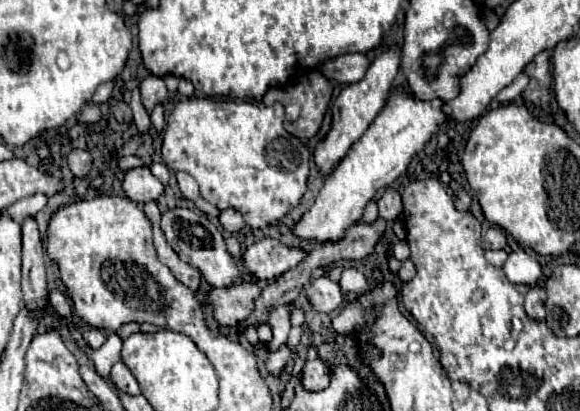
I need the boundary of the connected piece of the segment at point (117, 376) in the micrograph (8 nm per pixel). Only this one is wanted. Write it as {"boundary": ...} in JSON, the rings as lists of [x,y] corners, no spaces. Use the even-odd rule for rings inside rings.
{"boundary":[[[121,360],[113,364],[113,368],[111,368],[111,380],[113,380],[115,386],[117,386],[121,392],[125,392],[125,394],[141,394],[135,376],[129,372],[129,368],[127,368]]]}

